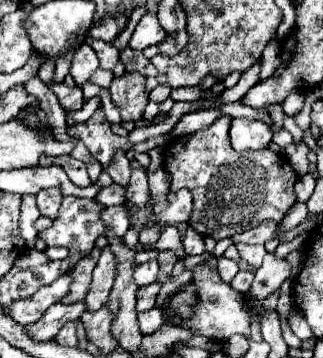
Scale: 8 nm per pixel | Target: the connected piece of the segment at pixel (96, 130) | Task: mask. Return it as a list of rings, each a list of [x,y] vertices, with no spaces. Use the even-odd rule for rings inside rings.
[[[101,107],[96,110],[94,115],[85,124],[69,125],[67,132],[76,132],[76,138],[80,138],[84,142],[84,146],[102,164],[102,168],[110,166],[112,156],[118,150],[130,150],[132,148],[128,138],[116,136],[110,130],[110,123],[106,120]]]

